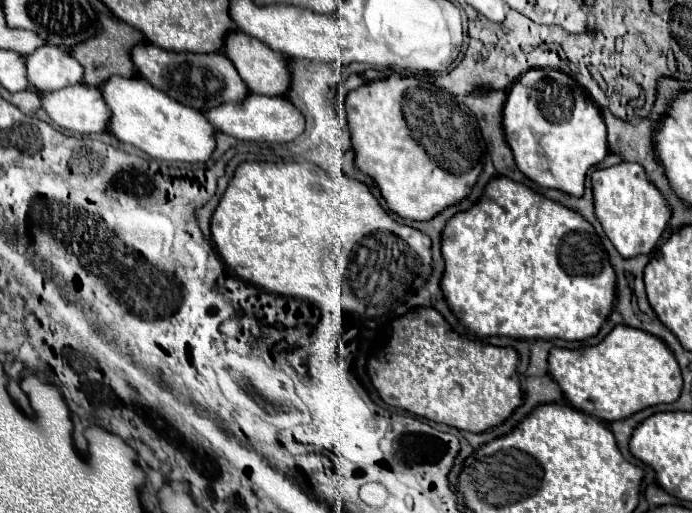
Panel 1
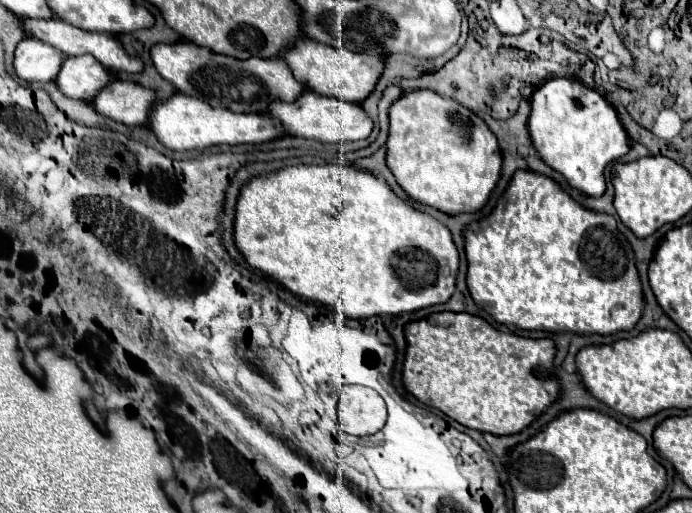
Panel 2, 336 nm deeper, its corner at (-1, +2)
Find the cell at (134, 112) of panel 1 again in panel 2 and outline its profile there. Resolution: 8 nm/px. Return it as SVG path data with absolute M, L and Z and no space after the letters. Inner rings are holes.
M180 92L172 94L168 100L158 100L150 108L148 126L158 142L174 152L204 150L218 144L260 144L282 136L280 126L270 118L264 118L264 114L236 114L224 108L212 108L202 98L192 98Z

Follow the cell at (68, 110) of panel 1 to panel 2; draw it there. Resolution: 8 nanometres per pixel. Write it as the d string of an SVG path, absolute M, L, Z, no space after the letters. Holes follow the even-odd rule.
M112 80L100 90L100 94L92 98L92 106L100 116L114 122L126 126L142 126L148 120L148 112L154 100L156 94L152 94L152 90L140 84Z

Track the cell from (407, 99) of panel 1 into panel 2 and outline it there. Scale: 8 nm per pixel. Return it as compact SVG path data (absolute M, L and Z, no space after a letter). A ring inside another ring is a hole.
M412 90L404 92L396 102L392 102L388 118L390 132L386 142L386 164L392 170L396 182L412 200L446 214L476 212L486 204L492 188L500 178L502 152L492 130L474 112L432 90Z

